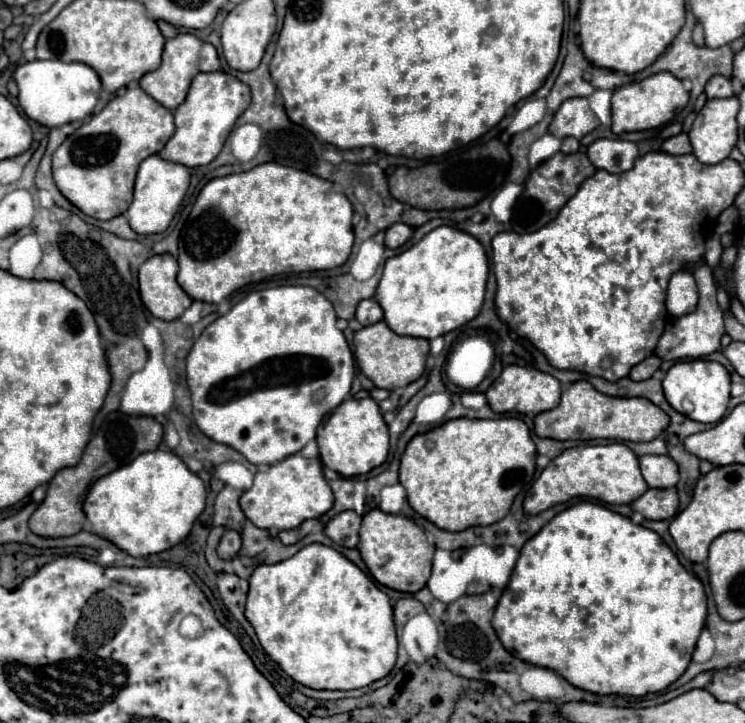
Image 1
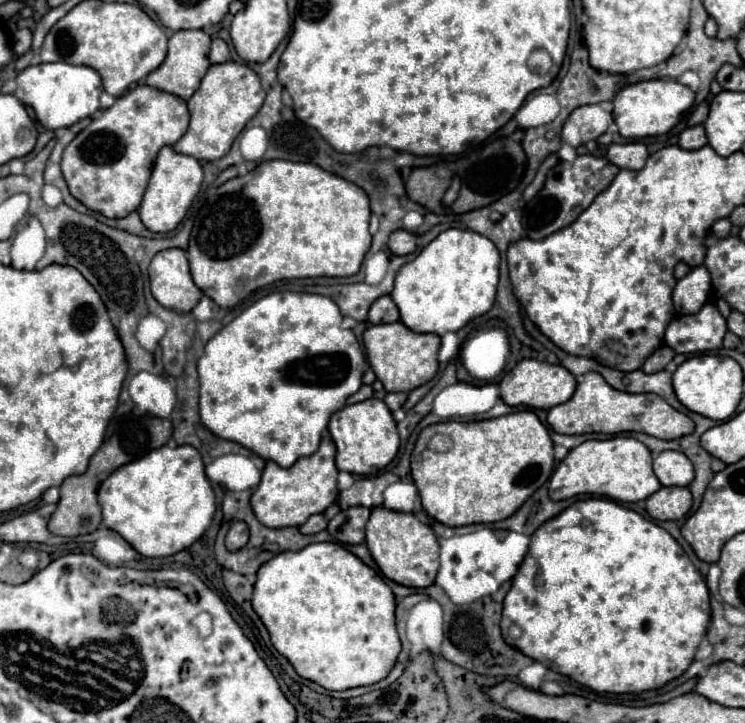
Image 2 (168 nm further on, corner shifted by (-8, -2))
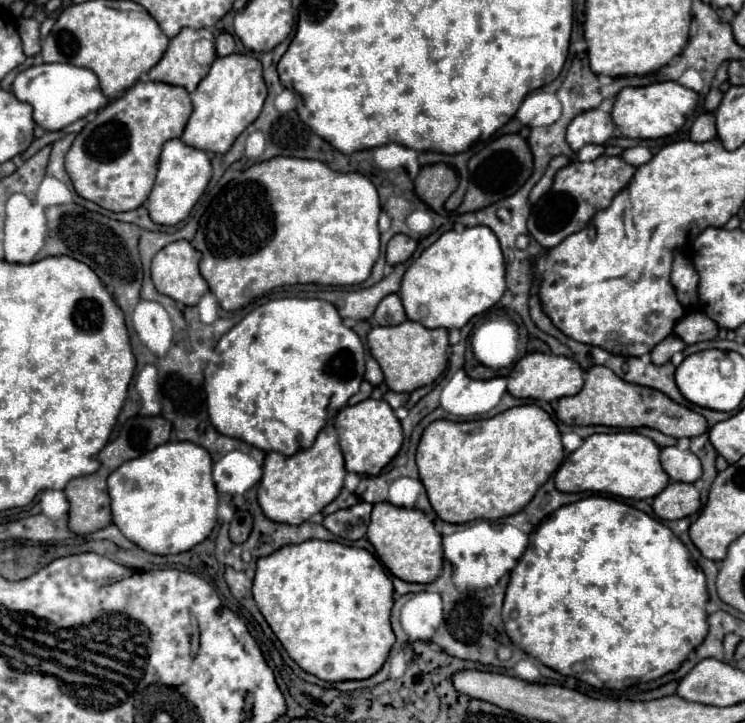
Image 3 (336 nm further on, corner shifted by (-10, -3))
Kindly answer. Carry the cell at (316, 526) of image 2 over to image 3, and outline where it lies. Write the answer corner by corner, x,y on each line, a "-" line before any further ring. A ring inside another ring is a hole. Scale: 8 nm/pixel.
342,489
342,493
322,511
322,517
330,515
330,513
334,513
334,511
338,511
338,509
348,509
348,507
352,507
352,505
356,505
356,503
358,503
358,497
356,497
354,493
350,493
350,491

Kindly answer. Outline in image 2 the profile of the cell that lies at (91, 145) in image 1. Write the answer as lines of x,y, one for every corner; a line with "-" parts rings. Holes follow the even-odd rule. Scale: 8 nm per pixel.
138,84
120,98
114,106
102,110
64,150
62,174
70,194
86,208
108,218
124,218
138,210
156,154
162,146
174,146
188,128
188,108
178,96
158,88

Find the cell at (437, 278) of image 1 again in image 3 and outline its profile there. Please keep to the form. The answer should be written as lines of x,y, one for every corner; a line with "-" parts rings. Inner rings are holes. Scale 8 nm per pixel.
466,227
464,231
446,231
436,243
432,243
404,273
400,285
400,299
406,309
406,317
410,321
422,323
428,329
460,329
464,327
474,315
480,315
494,307
504,293
504,257
498,245
496,235
484,227

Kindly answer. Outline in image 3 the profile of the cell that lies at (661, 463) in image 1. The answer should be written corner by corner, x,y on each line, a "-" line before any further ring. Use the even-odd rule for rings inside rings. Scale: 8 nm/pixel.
664,447
660,451
660,463
672,481
694,483
702,475
698,457
690,451
680,451
678,447

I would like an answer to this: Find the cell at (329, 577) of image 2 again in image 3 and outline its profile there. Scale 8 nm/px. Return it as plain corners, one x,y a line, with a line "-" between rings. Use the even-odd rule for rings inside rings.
310,539
258,559
254,601
286,653
322,681
360,681
378,673
396,641
390,627
394,587
366,549

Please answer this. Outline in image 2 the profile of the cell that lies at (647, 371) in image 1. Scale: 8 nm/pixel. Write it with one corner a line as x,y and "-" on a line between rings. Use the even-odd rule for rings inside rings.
660,346
656,352
652,352
650,356
648,356
648,360
644,362
644,366
642,366
642,370
644,372
660,372
660,370
664,370
666,368
666,364
674,358
674,350
670,348
670,346

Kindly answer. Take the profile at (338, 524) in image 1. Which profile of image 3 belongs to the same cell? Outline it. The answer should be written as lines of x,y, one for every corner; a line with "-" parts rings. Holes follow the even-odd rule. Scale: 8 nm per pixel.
356,503
354,507
350,509
342,509
342,511
336,511
332,515
328,515
322,525
342,537
342,539
362,539
366,535
366,529
368,529
368,523
370,523
370,511
372,511
372,505
370,503

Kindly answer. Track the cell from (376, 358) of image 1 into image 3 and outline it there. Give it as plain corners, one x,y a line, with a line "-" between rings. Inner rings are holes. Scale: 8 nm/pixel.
404,321
394,327
374,327
368,333
368,347
372,357
378,361
388,389
396,393
412,393
418,387
430,385
446,369
448,351
448,331
446,329
426,329
420,323

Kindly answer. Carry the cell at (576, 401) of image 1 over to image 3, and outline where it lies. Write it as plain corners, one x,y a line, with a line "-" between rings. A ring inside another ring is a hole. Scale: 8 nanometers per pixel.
600,365
592,367
586,373
584,387
578,395
558,399
556,417
566,425
580,425
580,427
582,425
606,425
606,427
616,427
616,429
652,427
674,439
680,439
680,437
692,439
692,437
706,433
708,429
706,419
694,413
692,409
670,401
664,393
656,389
626,383
620,377
616,377
608,367
600,367

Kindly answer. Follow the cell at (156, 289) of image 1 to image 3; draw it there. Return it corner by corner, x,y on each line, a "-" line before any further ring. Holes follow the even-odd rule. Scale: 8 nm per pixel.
174,241
166,245
162,251
158,251
152,261
152,281
158,293
168,295
174,301
188,305
188,307
196,305
200,297
208,293
208,283
202,279
198,271
198,259
200,259
200,253
188,241

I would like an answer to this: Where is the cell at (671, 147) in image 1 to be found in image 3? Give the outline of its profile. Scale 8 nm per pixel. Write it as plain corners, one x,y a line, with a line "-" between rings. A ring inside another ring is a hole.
702,113
692,129
690,129
690,141
702,143
702,141
712,141
716,137
716,125
714,125
714,115
712,113

